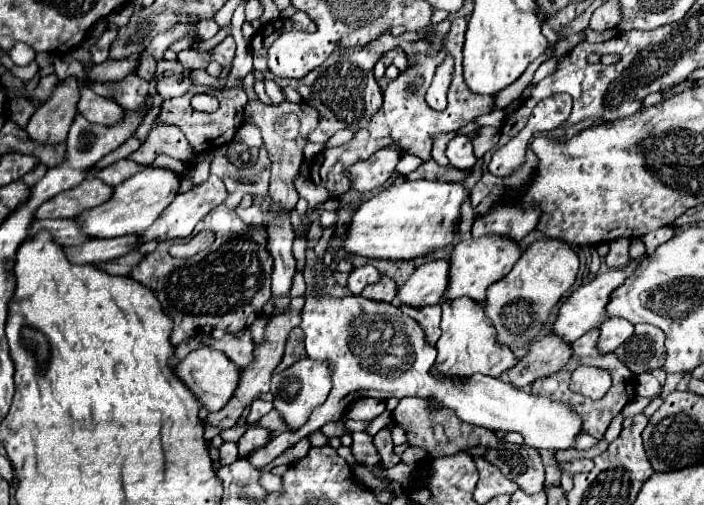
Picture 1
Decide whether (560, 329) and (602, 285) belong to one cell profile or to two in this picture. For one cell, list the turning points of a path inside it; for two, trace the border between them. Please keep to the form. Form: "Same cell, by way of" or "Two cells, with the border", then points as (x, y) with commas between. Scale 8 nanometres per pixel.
Same cell, by way of (595, 288)

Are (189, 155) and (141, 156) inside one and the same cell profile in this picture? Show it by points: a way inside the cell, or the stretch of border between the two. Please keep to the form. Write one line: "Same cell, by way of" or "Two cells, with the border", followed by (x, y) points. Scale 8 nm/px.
Same cell, by way of (151, 147)

